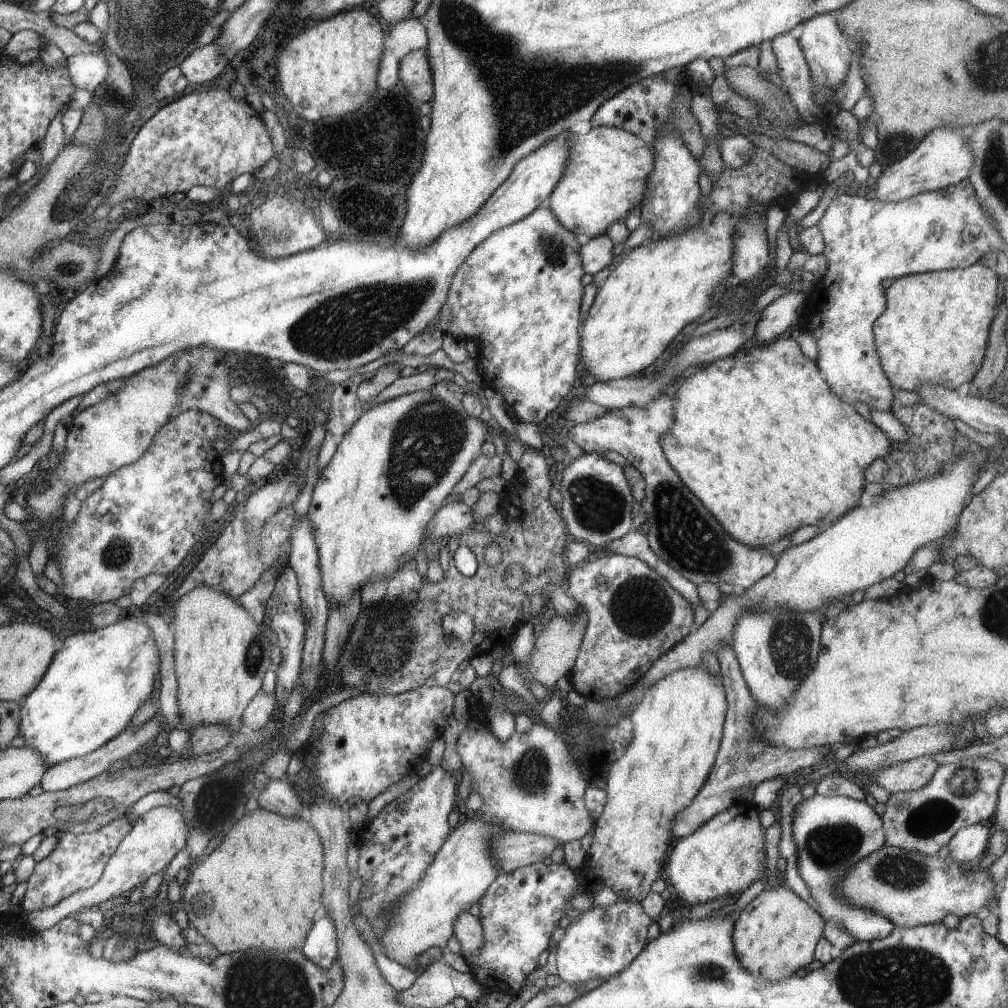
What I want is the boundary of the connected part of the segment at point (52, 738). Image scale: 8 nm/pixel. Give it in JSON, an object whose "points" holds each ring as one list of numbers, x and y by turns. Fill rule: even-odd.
{"points":[[127,614,114,624,67,637,39,686,21,700,17,736,43,756,49,768,90,754,118,737,154,692,160,668,156,642,150,628,130,620,132,616]]}

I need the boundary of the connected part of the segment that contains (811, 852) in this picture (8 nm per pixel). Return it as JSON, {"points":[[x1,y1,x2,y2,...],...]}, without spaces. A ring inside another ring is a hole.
{"points":[[816,793,802,799,793,810,792,834,797,848,797,869,807,884,812,898,820,906,821,915,828,922,849,930,858,941,883,939,894,925,881,914,854,907,837,897,837,882,857,861,885,846,881,816,865,800,846,795,825,796]]}

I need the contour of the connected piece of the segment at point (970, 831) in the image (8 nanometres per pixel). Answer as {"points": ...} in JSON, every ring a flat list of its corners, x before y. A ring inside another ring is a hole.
{"points":[[983,823,956,831,947,842,949,856,960,864,972,864,986,853,991,831]]}

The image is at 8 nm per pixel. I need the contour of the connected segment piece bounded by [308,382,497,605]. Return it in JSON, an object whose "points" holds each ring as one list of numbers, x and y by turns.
{"points":[[444,382,436,384,426,390,420,390,416,393,404,394,399,398,386,400,382,404,372,406,368,411,364,412,360,419,346,432,346,436,338,440,338,449,334,452,332,460,328,466,324,468,322,474,316,482,314,494,312,494,312,503,308,510,308,518,312,522,314,528,314,538,318,546,318,566,320,566,320,574,322,574,322,588,325,597,330,605,344,605,353,598,355,593,362,592,362,588,370,585,378,578,390,578,394,576,404,562,412,562,415,560,416,553,420,550,420,540,424,534,424,528,430,523,434,514,442,508,442,502,452,494,455,486,461,482,468,468,472,466,472,462,482,453,484,442,492,436,492,432,497,429,495,424,490,423,490,428,482,422,480,418,470,418,468,412,464,410,461,402,460,394,450,392]]}

